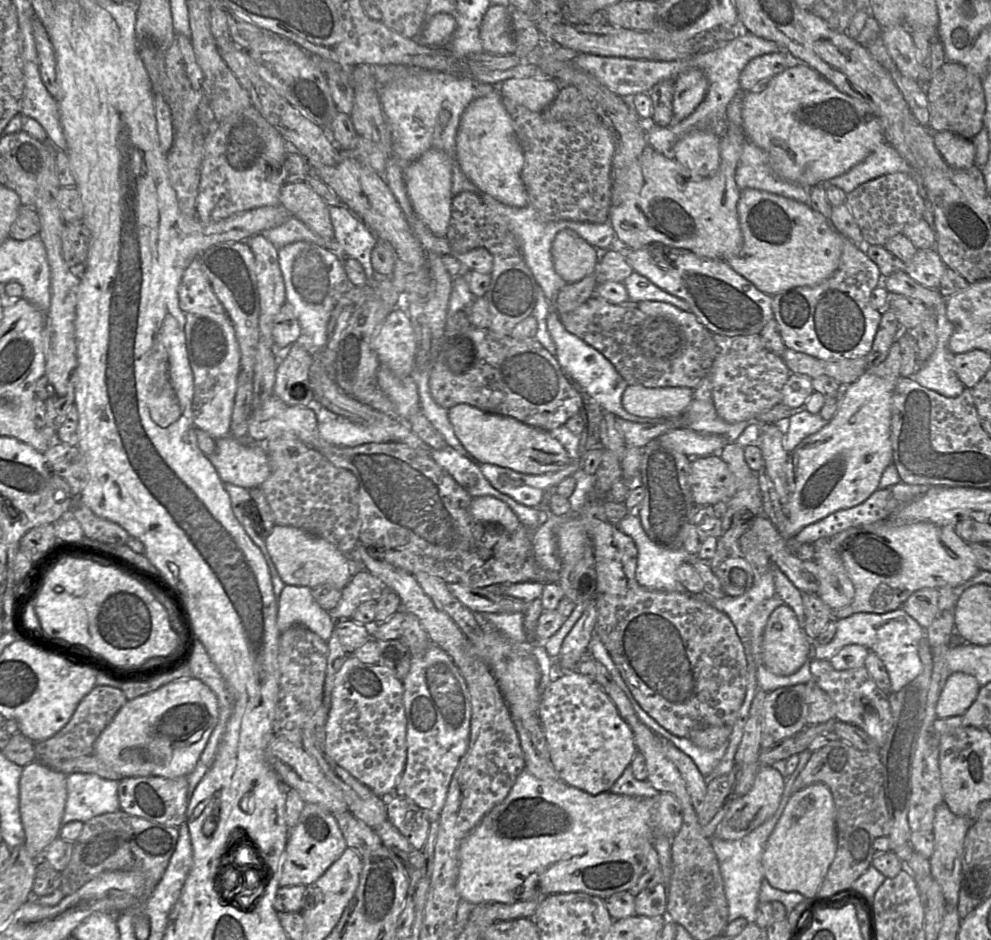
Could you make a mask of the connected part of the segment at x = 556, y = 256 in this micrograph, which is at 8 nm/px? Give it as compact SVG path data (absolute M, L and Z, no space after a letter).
M571 229L560 230L551 246L555 271L566 283L593 274L601 253Z

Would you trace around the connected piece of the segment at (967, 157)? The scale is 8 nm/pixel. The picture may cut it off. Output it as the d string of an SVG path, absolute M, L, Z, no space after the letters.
M947 131L933 132L934 144L946 163L954 169L975 165L975 147L971 140Z

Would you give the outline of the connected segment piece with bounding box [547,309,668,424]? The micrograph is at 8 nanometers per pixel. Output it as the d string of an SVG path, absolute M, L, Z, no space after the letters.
M554 309L548 313L547 330L556 346L555 357L562 371L581 392L592 397L601 410L607 410L617 417L637 423L650 422L660 424L668 421L666 418L646 418L627 412L621 403L622 394L628 385L626 381L619 375L613 364L603 354L579 337L568 332L562 325L559 315Z

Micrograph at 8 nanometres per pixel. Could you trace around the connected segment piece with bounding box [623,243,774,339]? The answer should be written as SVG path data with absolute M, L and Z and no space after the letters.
M661 243L636 250L624 248L623 255L633 271L688 303L698 321L713 334L729 339L760 334L774 317L772 297L735 272L726 261L701 257L689 250Z

